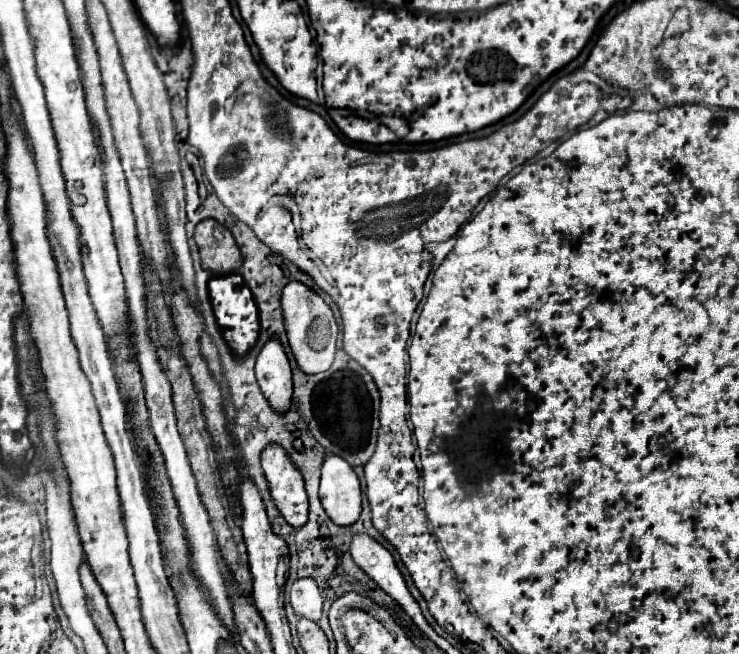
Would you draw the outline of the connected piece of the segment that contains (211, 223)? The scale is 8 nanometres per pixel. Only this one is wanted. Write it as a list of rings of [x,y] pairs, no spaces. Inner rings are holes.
[[[202,220],[196,226],[194,240],[198,244],[204,270],[216,276],[228,276],[238,272],[242,266],[242,256],[232,234],[216,220]]]

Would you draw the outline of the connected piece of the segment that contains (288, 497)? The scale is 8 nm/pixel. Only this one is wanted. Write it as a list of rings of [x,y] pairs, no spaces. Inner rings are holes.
[[[280,446],[262,452],[262,470],[268,480],[270,496],[292,528],[302,528],[308,520],[308,500],[300,472]]]

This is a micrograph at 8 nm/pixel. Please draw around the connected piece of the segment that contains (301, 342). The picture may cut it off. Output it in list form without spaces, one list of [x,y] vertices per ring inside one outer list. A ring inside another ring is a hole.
[[[290,282],[282,292],[280,304],[282,304],[282,316],[284,316],[288,344],[296,358],[298,368],[304,374],[326,372],[334,362],[336,336],[338,336],[338,326],[336,326],[334,314],[328,308],[328,304],[316,292],[306,288],[302,282]]]

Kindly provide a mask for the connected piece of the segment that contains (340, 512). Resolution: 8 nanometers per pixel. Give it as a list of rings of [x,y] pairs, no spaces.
[[[328,456],[322,464],[320,500],[328,518],[338,526],[358,522],[362,512],[360,480],[352,466],[340,456]]]

